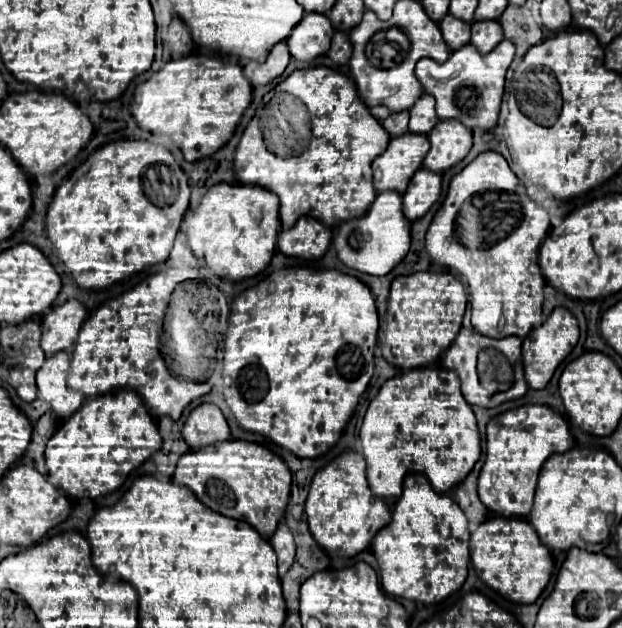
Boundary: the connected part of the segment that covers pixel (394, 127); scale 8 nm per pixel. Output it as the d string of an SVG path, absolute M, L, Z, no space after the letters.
M392 112L386 120L382 120L382 126L390 136L402 136L408 132L408 112Z

